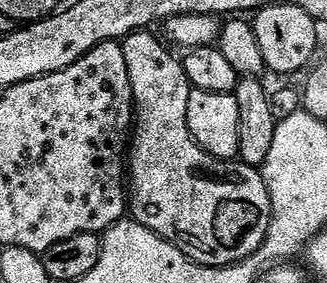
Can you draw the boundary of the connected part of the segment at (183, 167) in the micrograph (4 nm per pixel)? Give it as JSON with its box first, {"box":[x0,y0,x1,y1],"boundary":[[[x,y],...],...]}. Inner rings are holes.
{"box":[121,29,271,267],"boundary":[[[144,29],[135,31],[126,39],[122,40],[121,46],[125,53],[125,69],[129,69],[129,81],[131,82],[131,92],[135,98],[133,104],[133,134],[129,139],[129,215],[141,225],[145,225],[145,229],[149,229],[153,233],[157,233],[157,237],[161,237],[165,241],[169,241],[169,245],[173,245],[177,249],[181,249],[181,253],[185,253],[185,257],[189,257],[194,263],[200,263],[206,267],[231,267],[235,263],[245,261],[251,255],[259,252],[259,246],[265,241],[265,237],[269,233],[269,225],[271,224],[271,202],[269,201],[269,189],[263,180],[262,170],[258,167],[250,167],[238,161],[230,159],[214,159],[208,151],[201,149],[201,145],[197,145],[197,141],[193,137],[193,133],[189,133],[189,117],[187,110],[189,109],[189,97],[193,90],[191,82],[185,77],[185,69],[181,62],[180,56],[174,55],[170,51],[172,48],[168,46],[162,38],[158,39],[155,35],[150,35],[150,30]]]}

